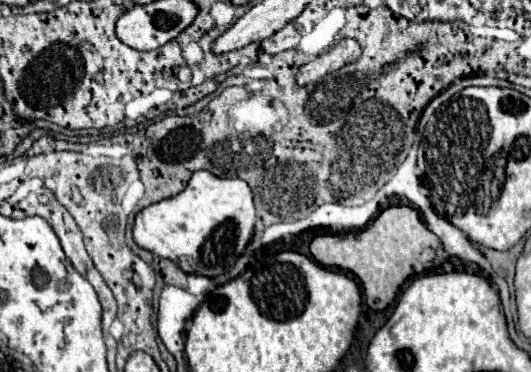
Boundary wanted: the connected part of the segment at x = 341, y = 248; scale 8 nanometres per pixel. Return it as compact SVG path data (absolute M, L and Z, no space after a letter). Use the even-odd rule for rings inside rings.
M394 205L384 209L366 229L318 235L310 243L310 253L316 263L324 267L352 271L362 281L366 305L374 311L386 309L396 299L398 289L408 277L424 273L430 267L438 269L444 257L440 239L426 229L418 211L408 205Z

